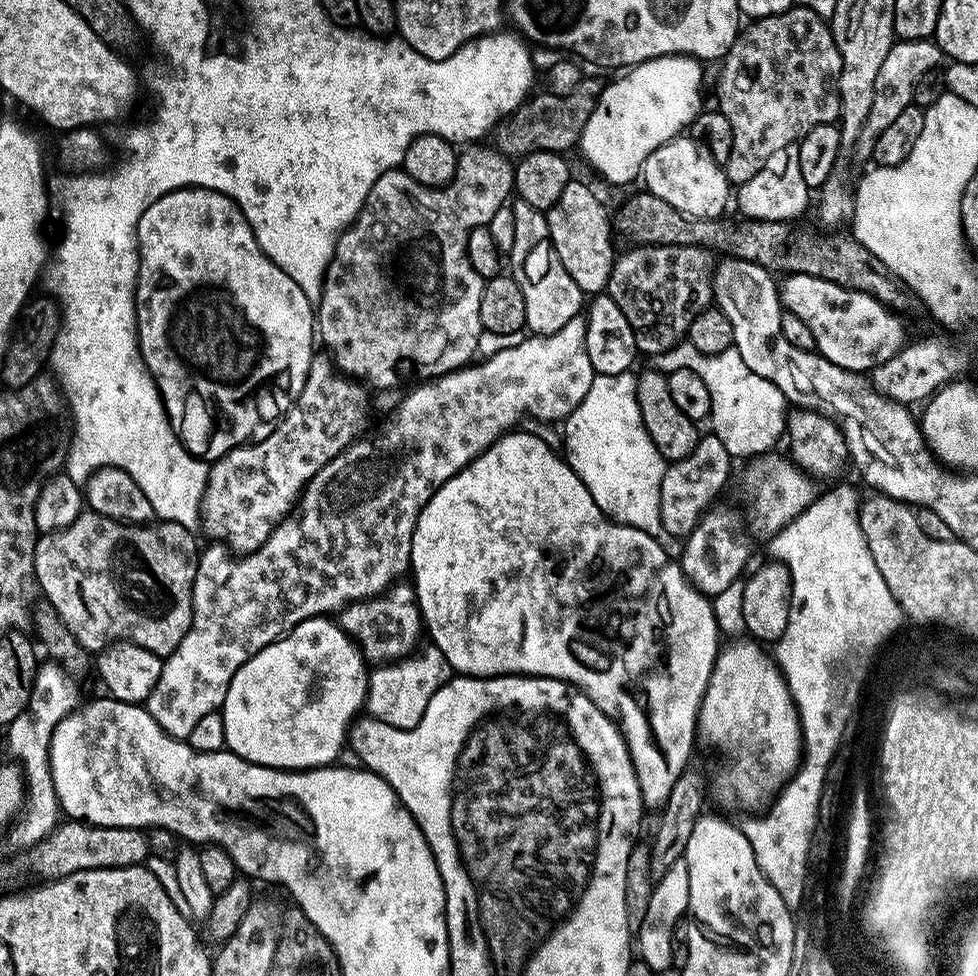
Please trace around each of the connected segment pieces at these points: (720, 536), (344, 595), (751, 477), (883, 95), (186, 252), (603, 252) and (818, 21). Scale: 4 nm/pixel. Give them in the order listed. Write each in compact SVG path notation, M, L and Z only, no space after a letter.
M709 511L707 515L701 519L696 525L694 531L683 541L684 553L678 556L680 569L684 572L684 577L687 578L699 590L699 592L709 598L722 593L726 586L730 585L735 580L741 579L745 575L744 567L748 564L748 544L744 540L739 540L736 537L736 520L728 512Z
M583 315L570 318L570 322L554 334L549 336L532 334L524 338L518 346L501 352L493 351L491 355L492 357L484 365L473 363L471 366L465 366L456 372L447 372L444 376L437 376L427 382L420 382L424 384L418 385L397 406L392 421L373 440L361 438L355 444L350 445L345 452L335 456L308 484L302 497L304 517L301 518L300 524L295 524L295 519L292 518L285 520L272 531L270 538L257 552L236 555L229 551L225 545L214 542L208 546L210 548L206 549L205 552L203 549L199 553L196 561L196 577L192 587L192 627L189 628L186 638L182 638L182 642L178 642L176 649L169 656L163 657L164 665L160 671L160 677L146 701L147 715L152 716L154 722L158 722L158 726L167 736L173 736L175 740L187 741L190 730L194 730L195 724L200 719L206 718L206 714L220 712L223 709L226 690L230 690L230 682L234 678L234 674L238 674L242 665L250 658L254 658L254 654L258 654L258 650L270 646L278 638L291 632L292 628L298 626L303 620L308 620L311 616L339 613L345 606L357 600L383 597L384 593L403 577L400 575L403 574L404 570L406 572L409 567L412 555L412 531L416 529L420 511L426 506L429 498L435 495L446 481L452 480L454 474L458 474L458 470L462 470L474 458L481 456L495 440L500 439L502 434L515 429L519 425L516 423L524 415L533 416L536 420L557 420L557 422L567 420L570 413L579 404L584 403L586 394L597 375L594 366L590 366L590 354L586 352L586 320Z
M776 454L755 457L744 476L744 484L752 495L752 532L763 538L777 536L787 524L801 519L818 496L812 485L813 477L805 469L793 463L787 455L772 455Z
M935 39L927 40L900 40L893 43L890 54L882 61L882 67L878 69L878 78L874 78L874 98L870 101L870 114L866 114L866 122L856 139L854 155L860 160L868 160L871 157L874 142L878 140L878 134L902 114L912 103L914 86L922 78L922 74L939 69L942 61L942 53Z
M179 188L154 202L142 214L138 222L138 246L140 247L140 273L136 279L136 337L140 340L140 353L154 379L156 388L164 399L164 408L168 411L168 420L178 426L180 441L190 455L205 462L221 460L230 450L239 448L257 435L259 424L271 425L279 421L294 406L302 394L302 386L308 377L310 362L314 355L312 336L318 332L318 316L313 301L302 294L298 282L286 274L258 246L250 222L246 222L243 208L239 208L230 197L218 190L209 188Z
M573 178L566 190L562 190L562 198L556 205L548 209L548 229L554 242L554 250L558 250L558 258L562 258L562 266L566 266L566 274L578 282L578 286L586 294L600 294L607 289L608 279L612 273L612 265L616 263L617 249L612 249L614 241L614 220L604 209L604 204L580 181Z
M793 6L782 14L752 20L749 25L728 47L719 65L720 81L716 84L716 100L720 103L717 104L718 111L726 114L726 119L734 129L734 147L730 149L730 158L722 165L732 186L750 182L750 178L754 178L754 174L766 166L777 150L796 144L806 134L810 134L814 126L836 124L840 119L842 54L834 40L829 21L817 14L815 7Z

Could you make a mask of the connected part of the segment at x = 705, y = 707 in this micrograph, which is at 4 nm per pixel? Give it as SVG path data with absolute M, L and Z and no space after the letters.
M732 638L721 647L700 702L700 712L696 715L699 739L704 739L714 751L724 752L728 759L728 764L722 765L716 776L716 792L722 803L748 812L744 814L756 814L771 805L780 789L799 770L805 747L800 711L796 709L780 665L760 648L763 647L751 638Z

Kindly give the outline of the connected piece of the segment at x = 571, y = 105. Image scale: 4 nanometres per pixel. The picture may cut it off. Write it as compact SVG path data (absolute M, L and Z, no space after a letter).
M584 78L573 92L565 96L533 95L527 105L528 117L525 120L520 114L516 114L505 119L495 129L495 147L509 158L527 156L533 150L563 153L564 148L575 149L586 122L590 122L590 114L594 114L594 106L600 97L601 87L601 81Z

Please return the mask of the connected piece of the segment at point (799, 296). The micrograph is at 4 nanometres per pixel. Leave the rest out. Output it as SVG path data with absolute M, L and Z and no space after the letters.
M805 272L785 275L778 287L783 311L798 314L814 334L815 351L844 372L865 374L875 364L883 365L894 358L905 343L901 317L865 292L843 288Z

